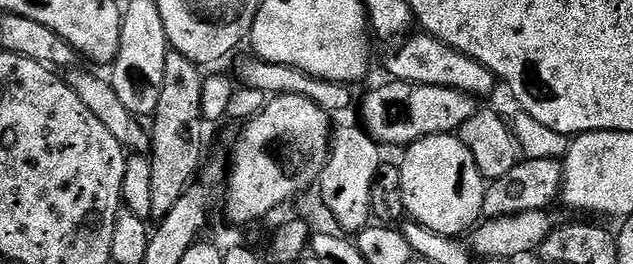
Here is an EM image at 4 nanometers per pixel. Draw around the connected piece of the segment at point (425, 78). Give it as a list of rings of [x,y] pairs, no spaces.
[[[412,33],[407,36],[388,55],[388,71],[393,80],[398,83],[413,83],[419,87],[456,87],[467,91],[473,97],[488,95],[498,87],[496,74],[486,65],[474,61],[474,57],[466,57],[458,49],[438,41],[427,33]]]

